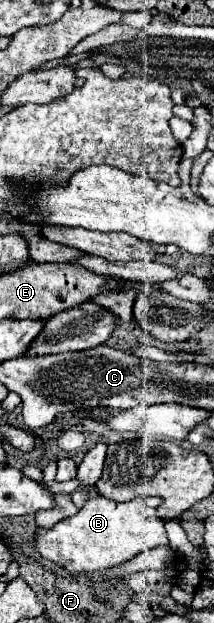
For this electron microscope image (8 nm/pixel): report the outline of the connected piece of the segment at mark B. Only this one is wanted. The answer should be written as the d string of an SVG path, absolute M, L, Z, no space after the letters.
M104 496L88 500L76 516L54 524L50 530L38 530L34 534L34 548L56 566L78 572L102 572L118 566L136 554L168 546L164 520L158 516L160 498L134 498L130 502L114 502Z

